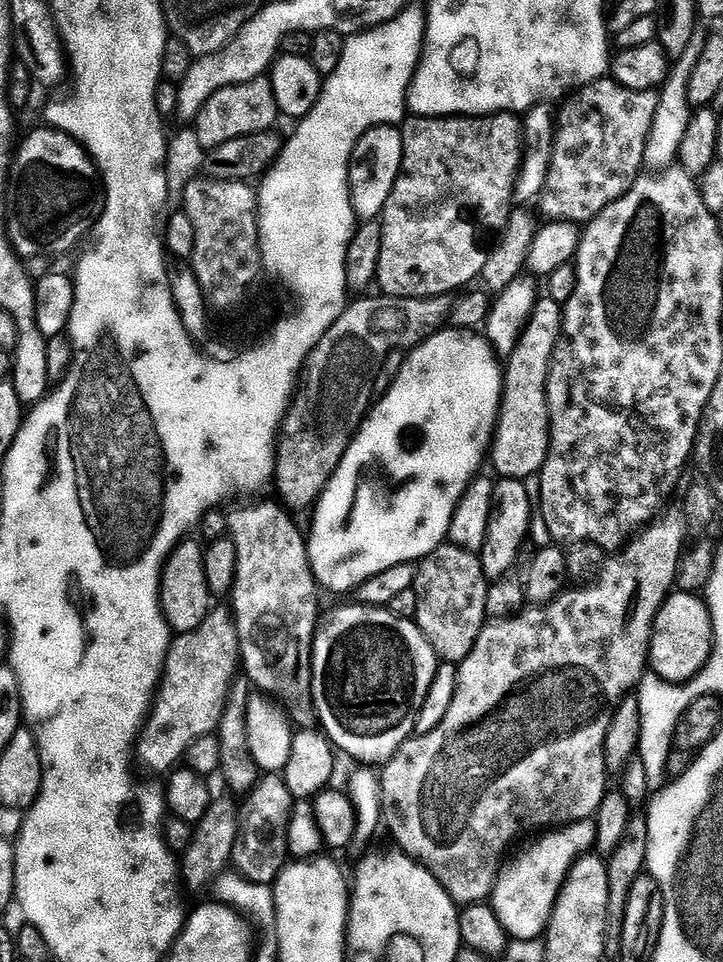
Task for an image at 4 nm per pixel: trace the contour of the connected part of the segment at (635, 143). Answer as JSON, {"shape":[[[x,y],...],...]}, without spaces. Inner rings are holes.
{"shape":[[[612,78],[595,80],[593,84],[579,89],[575,96],[576,101],[559,113],[552,168],[538,205],[548,215],[549,221],[567,220],[570,224],[584,226],[602,214],[606,206],[622,199],[632,189],[632,185],[641,179],[646,142],[654,126],[654,114],[660,105],[660,98],[655,91],[626,89]]]}

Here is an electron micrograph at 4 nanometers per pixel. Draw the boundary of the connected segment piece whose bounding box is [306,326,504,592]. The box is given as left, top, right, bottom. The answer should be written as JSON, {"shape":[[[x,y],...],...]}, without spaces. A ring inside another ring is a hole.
{"shape":[[[463,326],[452,327],[441,328],[425,344],[420,345],[419,348],[411,349],[403,357],[404,365],[401,366],[401,370],[395,379],[387,385],[389,386],[388,393],[381,400],[379,397],[375,401],[374,407],[367,413],[364,423],[360,426],[360,431],[356,433],[352,445],[346,450],[334,478],[326,486],[326,490],[315,505],[316,517],[312,520],[312,536],[310,532],[306,543],[308,560],[312,563],[312,572],[321,589],[329,588],[332,592],[348,592],[351,588],[356,588],[359,584],[364,584],[367,580],[372,580],[375,576],[380,576],[383,572],[398,567],[399,564],[408,564],[411,560],[420,562],[430,553],[435,552],[441,544],[445,543],[448,527],[458,502],[464,497],[468,485],[477,479],[479,472],[476,471],[483,464],[486,464],[486,457],[489,455],[492,446],[496,422],[500,414],[500,401],[504,395],[502,364],[491,344],[479,331],[469,330]]]}

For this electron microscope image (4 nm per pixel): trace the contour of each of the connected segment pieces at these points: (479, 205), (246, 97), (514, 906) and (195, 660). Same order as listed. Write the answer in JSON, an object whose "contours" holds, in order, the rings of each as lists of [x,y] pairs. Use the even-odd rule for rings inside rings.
{"contours":[[[[489,114],[486,116],[417,116],[409,115],[403,121],[402,131],[402,166],[398,178],[394,182],[394,190],[390,190],[390,198],[382,213],[380,234],[382,236],[376,284],[383,295],[401,300],[421,300],[427,296],[446,296],[456,294],[459,288],[467,289],[471,280],[479,281],[484,275],[484,267],[488,261],[490,245],[503,233],[512,217],[512,209],[516,200],[516,182],[520,177],[521,160],[524,159],[524,126],[521,117],[516,114]]],[[[262,75],[257,80],[250,80],[245,84],[232,84],[228,88],[218,89],[195,116],[194,129],[201,146],[211,150],[234,138],[267,132],[273,127],[275,120],[278,120],[278,109],[272,81],[267,75]]],[[[579,820],[543,833],[541,840],[524,848],[512,861],[501,867],[492,888],[490,905],[509,937],[517,941],[535,941],[545,935],[552,911],[564,885],[581,858],[597,847],[596,825],[592,820]],[[590,851],[591,852],[588,852]],[[509,863],[509,864],[508,864]]],[[[213,607],[200,628],[192,633],[182,633],[173,639],[168,656],[164,660],[164,675],[160,687],[154,697],[151,713],[138,737],[138,760],[156,772],[168,774],[183,761],[188,751],[198,738],[211,736],[217,731],[220,719],[224,716],[224,707],[231,694],[232,679],[241,671],[240,634],[236,629],[236,621],[227,607]]]]}

